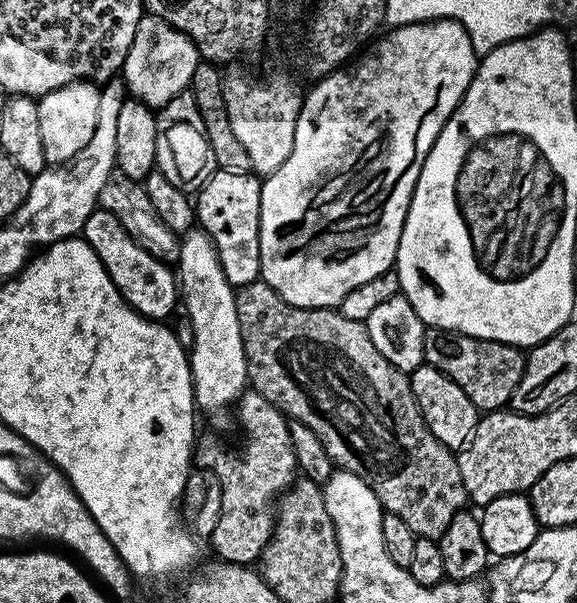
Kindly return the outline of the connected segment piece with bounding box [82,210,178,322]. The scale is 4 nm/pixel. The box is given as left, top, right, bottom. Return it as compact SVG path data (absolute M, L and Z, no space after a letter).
M103 210L94 211L90 218L86 218L82 238L91 246L94 254L98 254L106 274L110 274L114 286L135 312L157 322L169 319L167 316L178 308L178 276L173 269L172 272L168 269L171 267L165 261L142 250L142 246L138 246L138 242L134 242L134 238L126 234L122 222L118 222L114 214Z

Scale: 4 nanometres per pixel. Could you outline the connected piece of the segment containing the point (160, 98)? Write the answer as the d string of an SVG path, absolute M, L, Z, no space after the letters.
M144 14L141 15L134 42L124 59L122 79L127 91L135 99L153 110L158 110L163 104L170 102L170 98L174 98L191 85L194 70L200 63L200 51L190 37L169 26L162 18Z

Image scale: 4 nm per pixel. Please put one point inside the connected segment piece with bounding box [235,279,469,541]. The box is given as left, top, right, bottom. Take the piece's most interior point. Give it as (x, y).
(318, 367)

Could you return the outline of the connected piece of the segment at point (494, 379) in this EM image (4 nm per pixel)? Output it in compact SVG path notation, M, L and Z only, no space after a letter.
M442 328L424 329L424 363L442 370L462 386L466 398L470 398L481 413L503 409L511 401L514 390L518 390L518 382L522 382L525 359L525 353L515 344L446 332Z

